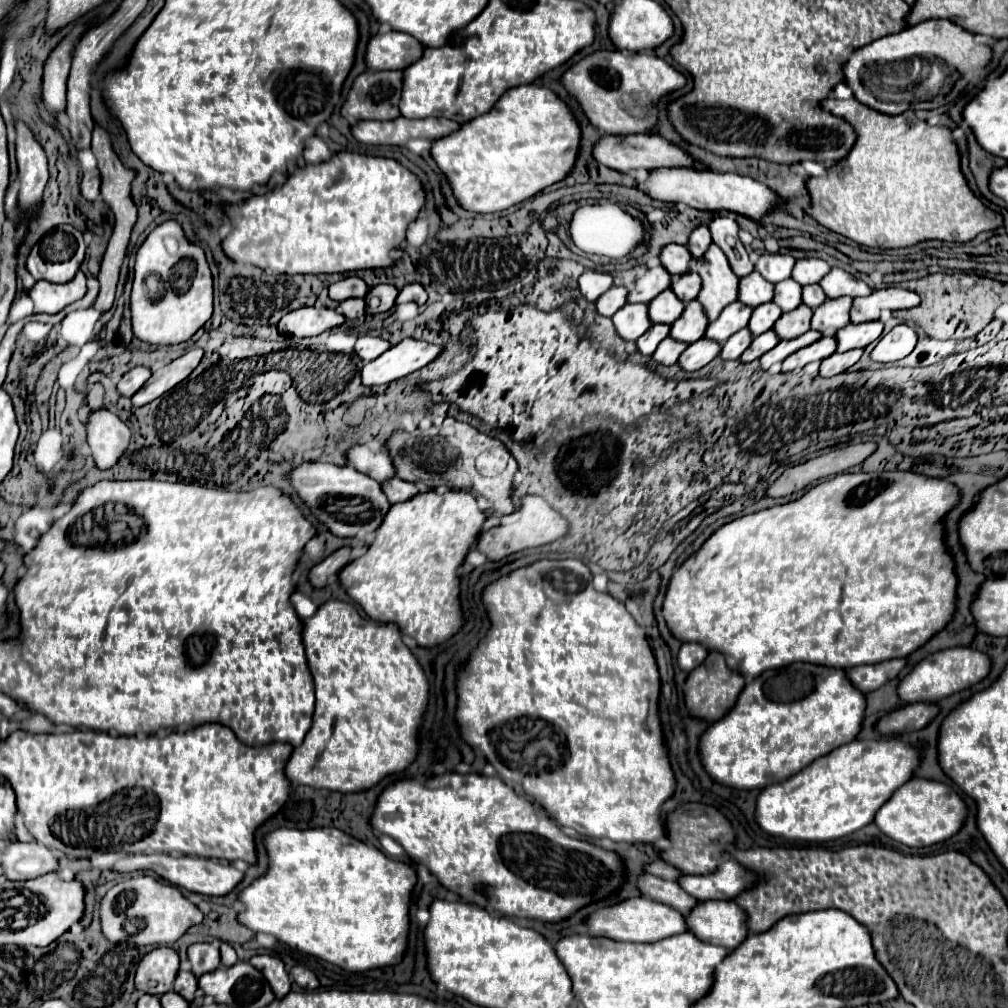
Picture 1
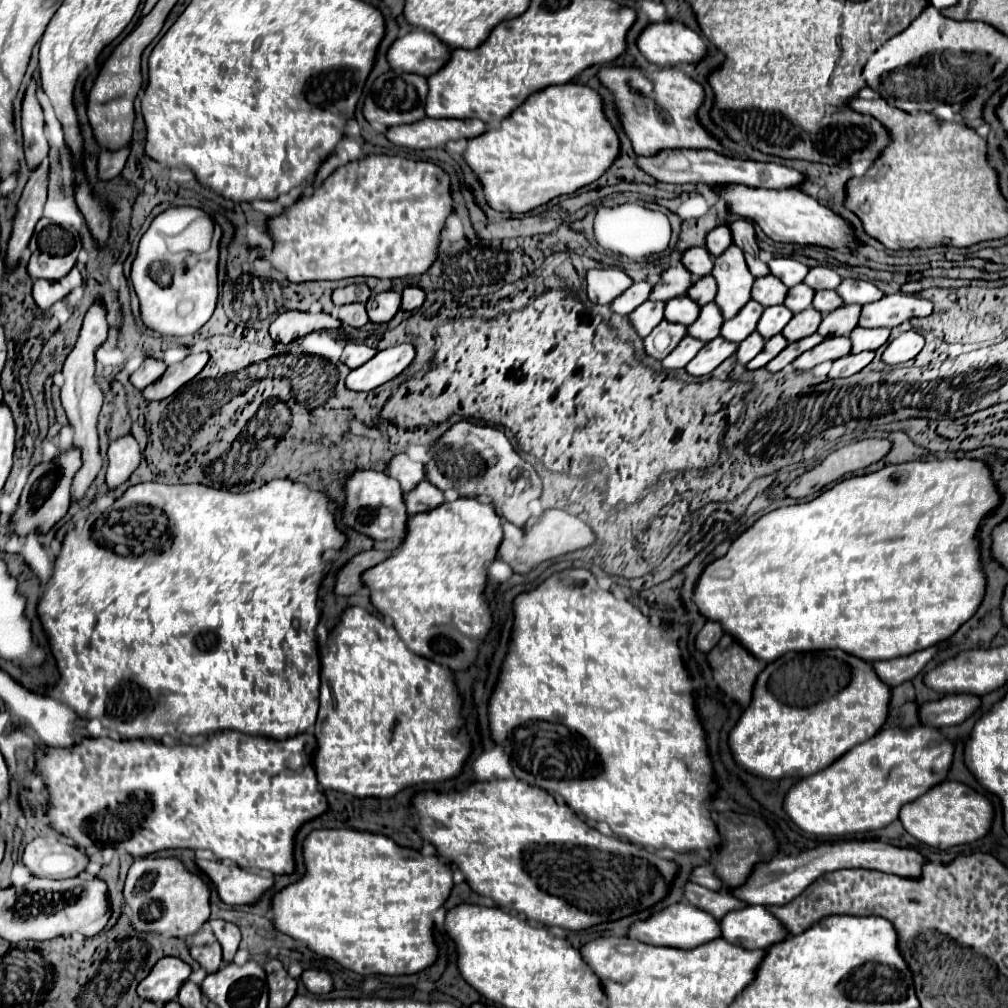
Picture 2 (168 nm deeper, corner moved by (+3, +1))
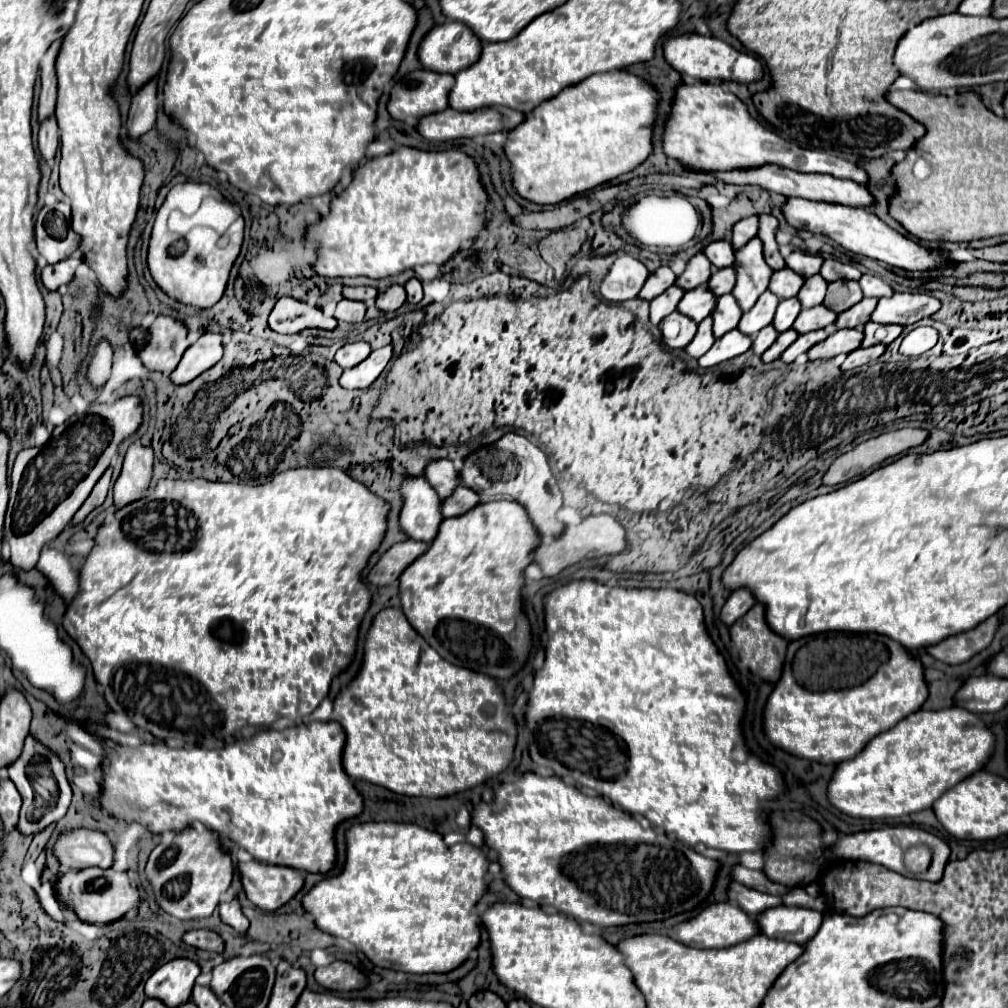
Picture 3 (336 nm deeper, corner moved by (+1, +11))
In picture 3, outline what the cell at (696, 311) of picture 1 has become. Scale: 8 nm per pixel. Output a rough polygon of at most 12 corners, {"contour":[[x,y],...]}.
{"contour":[[721,295],[713,311],[713,333],[735,329],[743,311],[731,295]]}

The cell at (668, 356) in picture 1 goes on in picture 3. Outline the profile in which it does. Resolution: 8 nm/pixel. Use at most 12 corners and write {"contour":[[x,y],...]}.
{"contour":[[711,317],[699,323],[695,339],[685,347],[691,357],[699,359],[715,343]]}

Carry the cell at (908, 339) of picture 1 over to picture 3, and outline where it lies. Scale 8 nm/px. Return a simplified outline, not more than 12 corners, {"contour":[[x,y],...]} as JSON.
{"contour":[[915,327],[903,337],[899,353],[919,357],[937,345],[933,327]]}

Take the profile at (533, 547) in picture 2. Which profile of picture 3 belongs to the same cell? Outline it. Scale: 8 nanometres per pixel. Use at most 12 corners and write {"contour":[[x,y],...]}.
{"contour":[[611,515],[569,525],[535,561],[547,577],[629,547]]}

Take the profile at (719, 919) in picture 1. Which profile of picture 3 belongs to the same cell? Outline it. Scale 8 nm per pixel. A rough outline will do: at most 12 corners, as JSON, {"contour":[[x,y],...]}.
{"contour":[[781,905],[757,915],[763,935],[805,945],[823,915]]}

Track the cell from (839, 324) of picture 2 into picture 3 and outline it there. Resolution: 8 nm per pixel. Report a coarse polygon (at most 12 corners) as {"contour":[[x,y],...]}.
{"contour":[[863,299],[835,321],[835,329],[863,329],[877,299]]}

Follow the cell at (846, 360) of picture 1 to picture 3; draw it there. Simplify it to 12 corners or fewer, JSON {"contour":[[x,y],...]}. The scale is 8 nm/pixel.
{"contour":[[885,345],[859,347],[847,355],[841,369],[855,369],[879,359]]}

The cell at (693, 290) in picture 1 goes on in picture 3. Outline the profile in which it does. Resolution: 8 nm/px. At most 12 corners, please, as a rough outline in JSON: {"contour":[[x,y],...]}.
{"contour":[[733,267],[717,269],[709,289],[721,297],[733,291],[737,275]]}

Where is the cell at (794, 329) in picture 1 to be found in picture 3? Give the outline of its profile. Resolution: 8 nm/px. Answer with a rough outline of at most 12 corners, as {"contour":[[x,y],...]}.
{"contour":[[825,305],[803,309],[793,329],[797,333],[833,325],[837,313]]}

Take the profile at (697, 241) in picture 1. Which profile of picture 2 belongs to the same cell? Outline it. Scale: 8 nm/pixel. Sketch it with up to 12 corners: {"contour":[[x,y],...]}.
{"contour":[[719,225],[705,235],[713,257],[731,245],[731,231]]}

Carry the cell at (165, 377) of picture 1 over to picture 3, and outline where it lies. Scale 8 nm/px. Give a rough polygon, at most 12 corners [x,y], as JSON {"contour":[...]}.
{"contour":[[203,333],[171,381],[189,383],[223,357],[223,335]]}

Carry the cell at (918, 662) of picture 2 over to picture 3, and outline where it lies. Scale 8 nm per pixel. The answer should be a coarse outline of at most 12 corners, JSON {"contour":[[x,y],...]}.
{"contour":[[993,615],[975,629],[927,647],[949,665],[967,663],[987,649],[1001,625]]}

